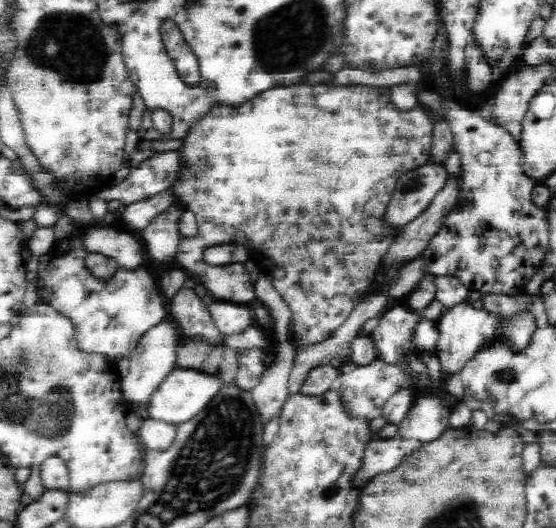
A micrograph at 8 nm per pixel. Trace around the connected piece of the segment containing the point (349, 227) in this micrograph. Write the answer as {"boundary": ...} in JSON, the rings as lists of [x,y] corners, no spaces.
{"boundary":[[[302,82],[292,86],[274,87],[272,90],[265,90],[258,96],[250,100],[232,106],[222,102],[216,102],[211,106],[211,110],[202,117],[192,120],[192,124],[186,128],[186,134],[182,136],[182,146],[176,150],[146,153],[136,160],[130,173],[122,182],[115,183],[108,191],[100,191],[96,198],[109,200],[121,200],[125,205],[138,202],[140,200],[156,197],[157,194],[168,191],[172,195],[172,204],[180,204],[183,210],[190,211],[195,216],[197,222],[197,233],[195,237],[181,237],[179,239],[176,255],[176,265],[187,276],[195,278],[198,283],[208,288],[217,300],[245,305],[255,298],[254,284],[250,280],[249,272],[242,262],[222,266],[210,266],[203,257],[203,252],[209,246],[220,246],[220,244],[258,244],[260,248],[261,272],[270,278],[272,288],[280,294],[282,300],[288,305],[292,312],[293,334],[292,343],[298,347],[306,347],[315,343],[325,342],[332,339],[334,332],[344,324],[349,318],[352,310],[358,303],[356,292],[362,290],[374,276],[374,270],[378,266],[378,260],[388,252],[389,246],[400,232],[403,226],[397,226],[389,222],[387,218],[382,218],[386,214],[390,196],[394,192],[394,184],[398,174],[420,166],[431,158],[433,147],[433,121],[432,116],[426,114],[426,109],[420,103],[419,106],[411,110],[399,110],[392,102],[390,86],[368,86],[366,84],[340,85],[319,83],[316,85]]]}

